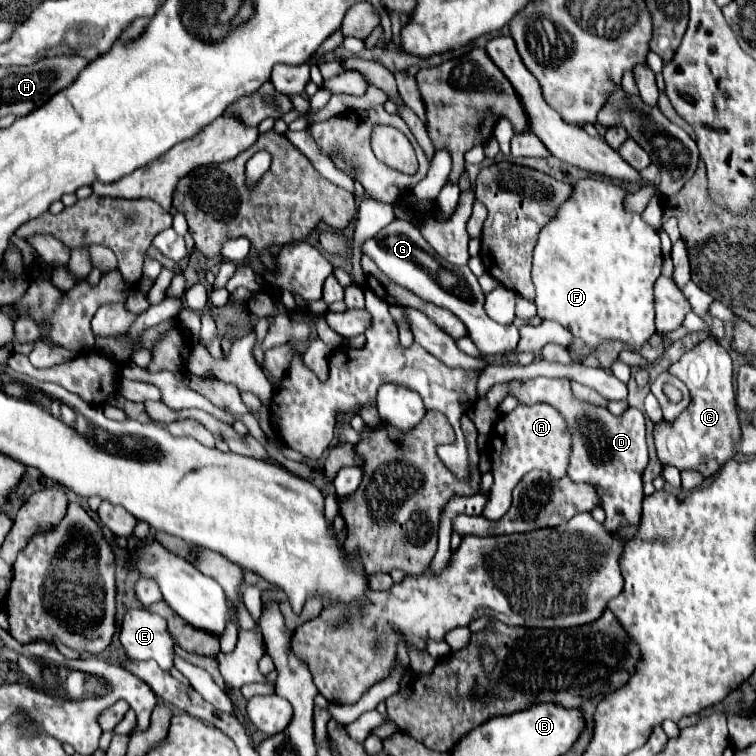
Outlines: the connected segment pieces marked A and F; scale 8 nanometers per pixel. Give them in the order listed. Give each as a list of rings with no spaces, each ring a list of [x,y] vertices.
[[[518,404],[510,414],[502,414],[498,422],[492,426],[492,434],[488,436],[488,454],[492,462],[490,472],[494,476],[494,484],[490,488],[482,516],[488,520],[500,520],[510,506],[514,486],[526,472],[544,470],[552,478],[564,478],[568,474],[572,436],[564,416],[550,404],[534,404],[534,406]]]
[[[580,180],[576,186],[574,186],[574,194],[568,202],[564,202],[560,206],[560,210],[556,212],[556,218],[552,222],[548,222],[548,226],[544,226],[544,230],[540,232],[540,238],[538,238],[538,244],[536,244],[536,250],[534,250],[534,268],[532,268],[532,282],[536,286],[536,306],[538,306],[538,316],[544,318],[544,320],[556,320],[560,322],[566,330],[572,332],[574,338],[580,338],[584,340],[586,346],[600,346],[604,342],[622,342],[626,346],[630,346],[632,350],[642,350],[648,340],[658,332],[656,330],[656,324],[654,324],[654,296],[652,296],[652,288],[654,288],[654,282],[658,280],[660,276],[660,268],[662,268],[662,250],[660,250],[660,236],[658,232],[648,226],[640,216],[636,214],[628,214],[622,206],[622,200],[626,196],[626,190],[616,186],[616,184],[610,184],[610,182],[598,182],[598,180]]]

